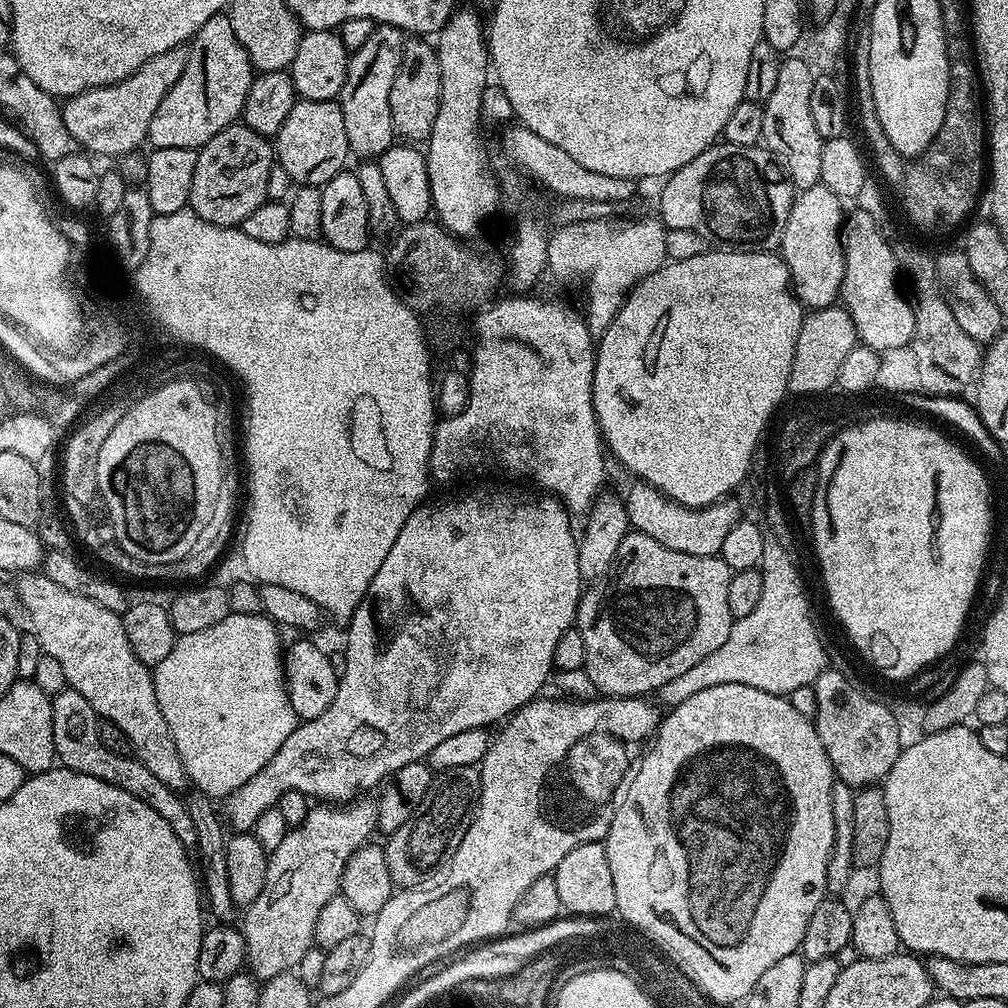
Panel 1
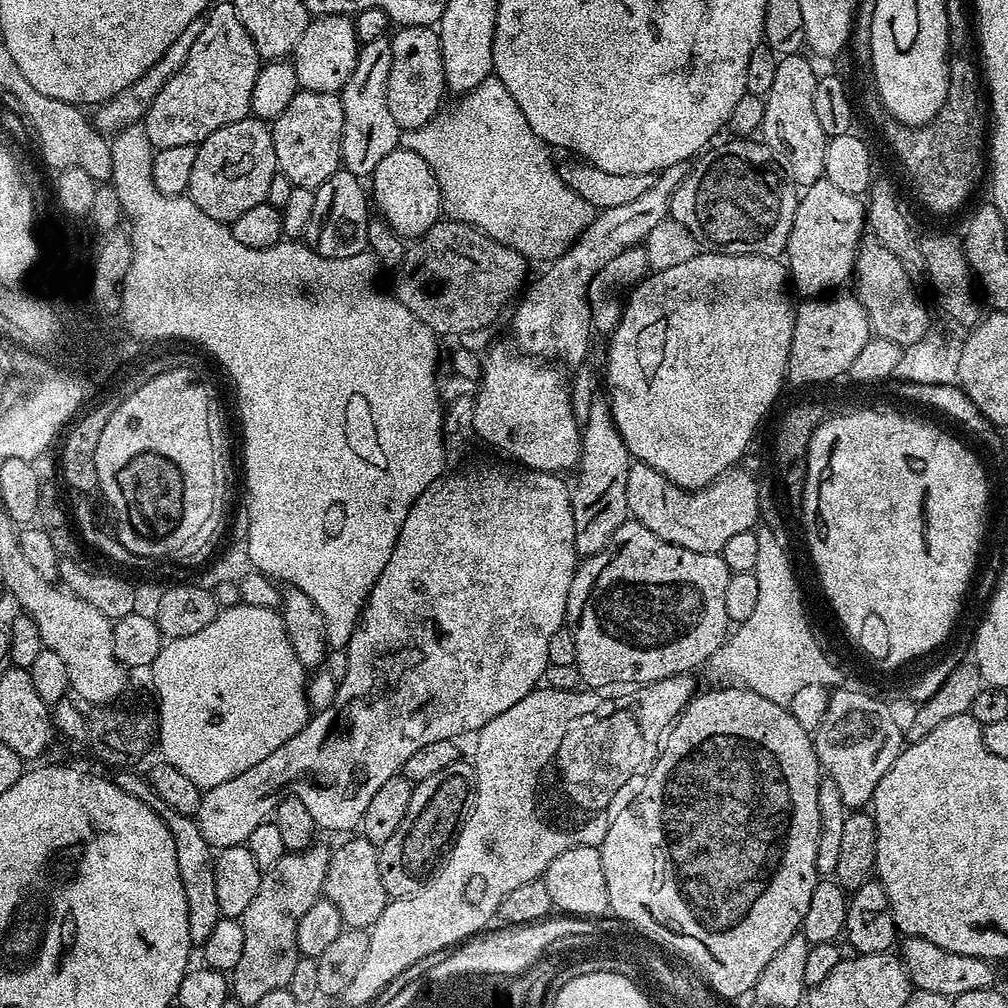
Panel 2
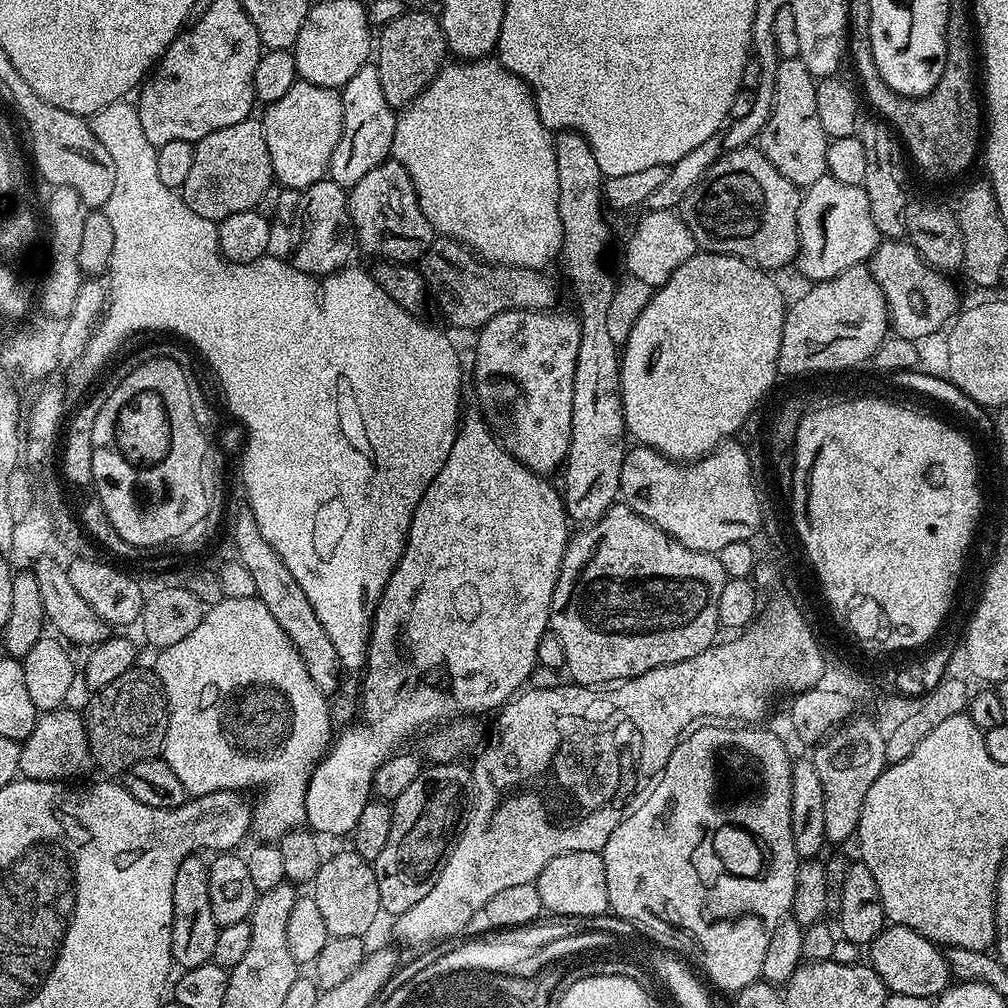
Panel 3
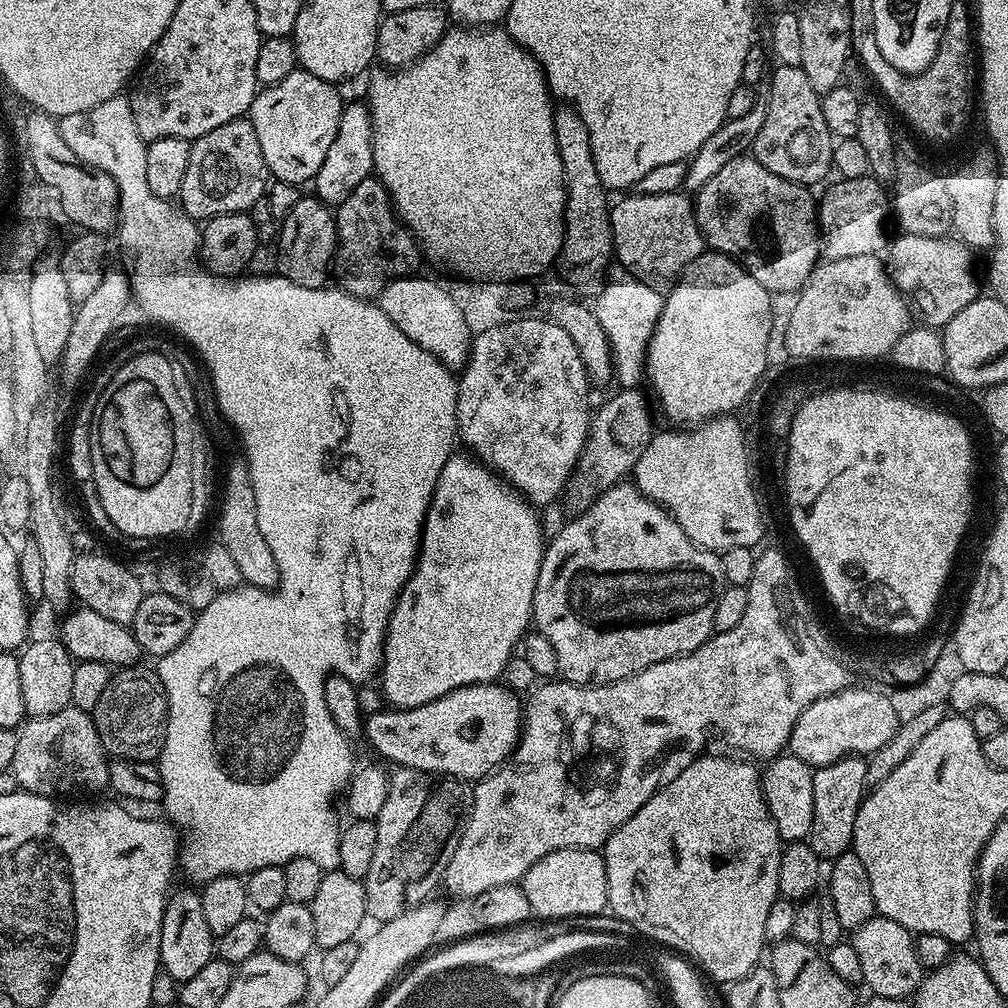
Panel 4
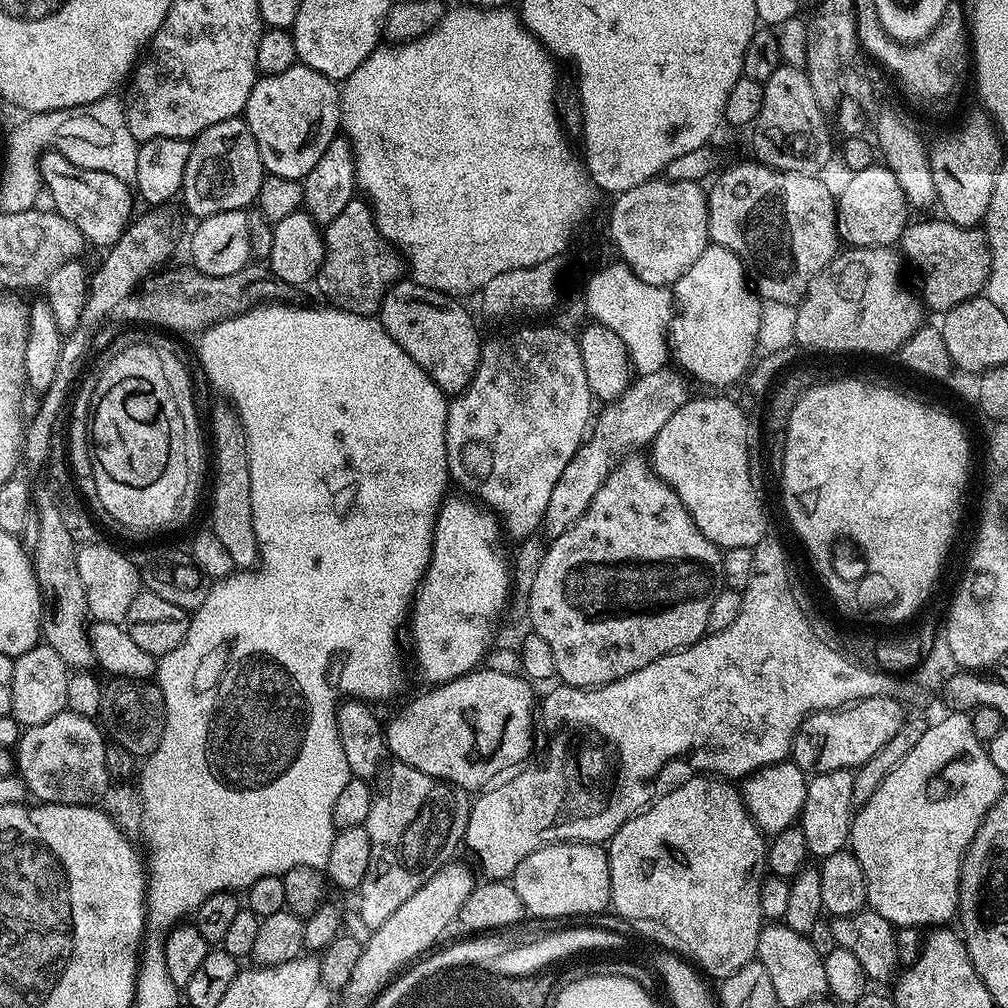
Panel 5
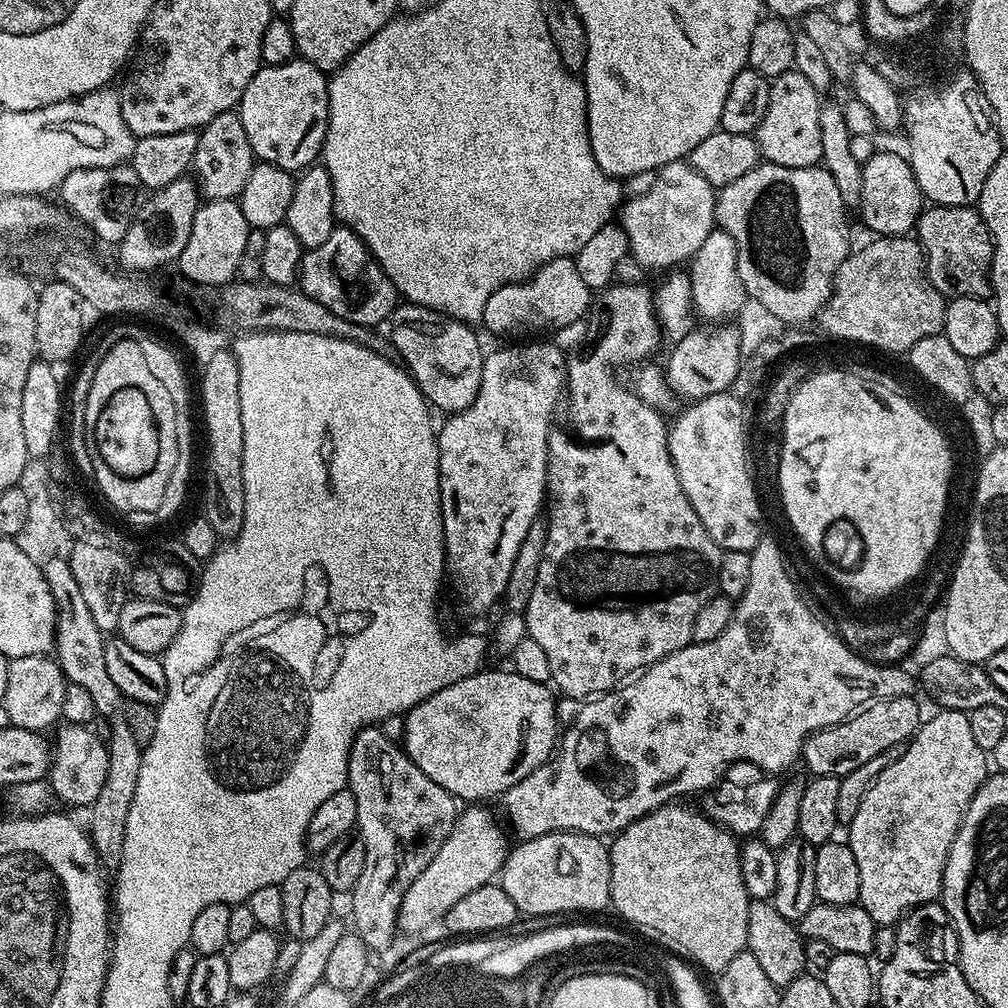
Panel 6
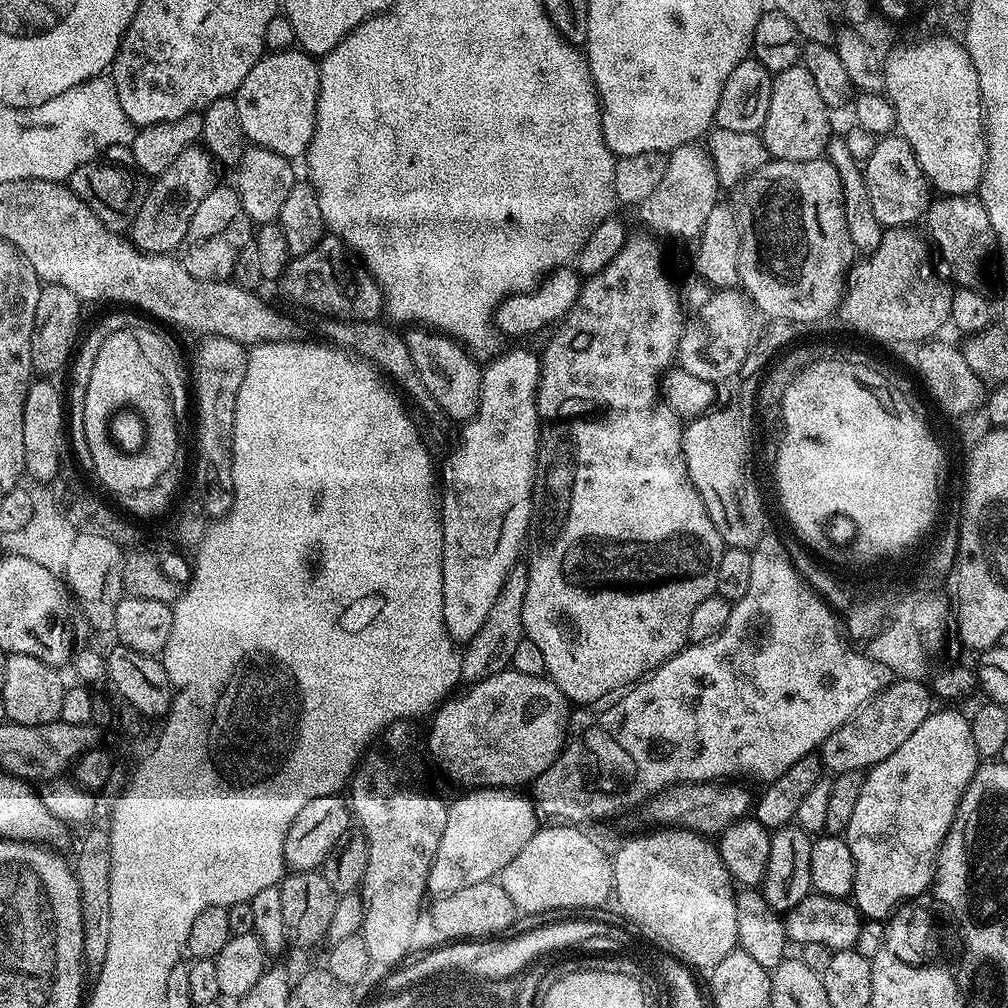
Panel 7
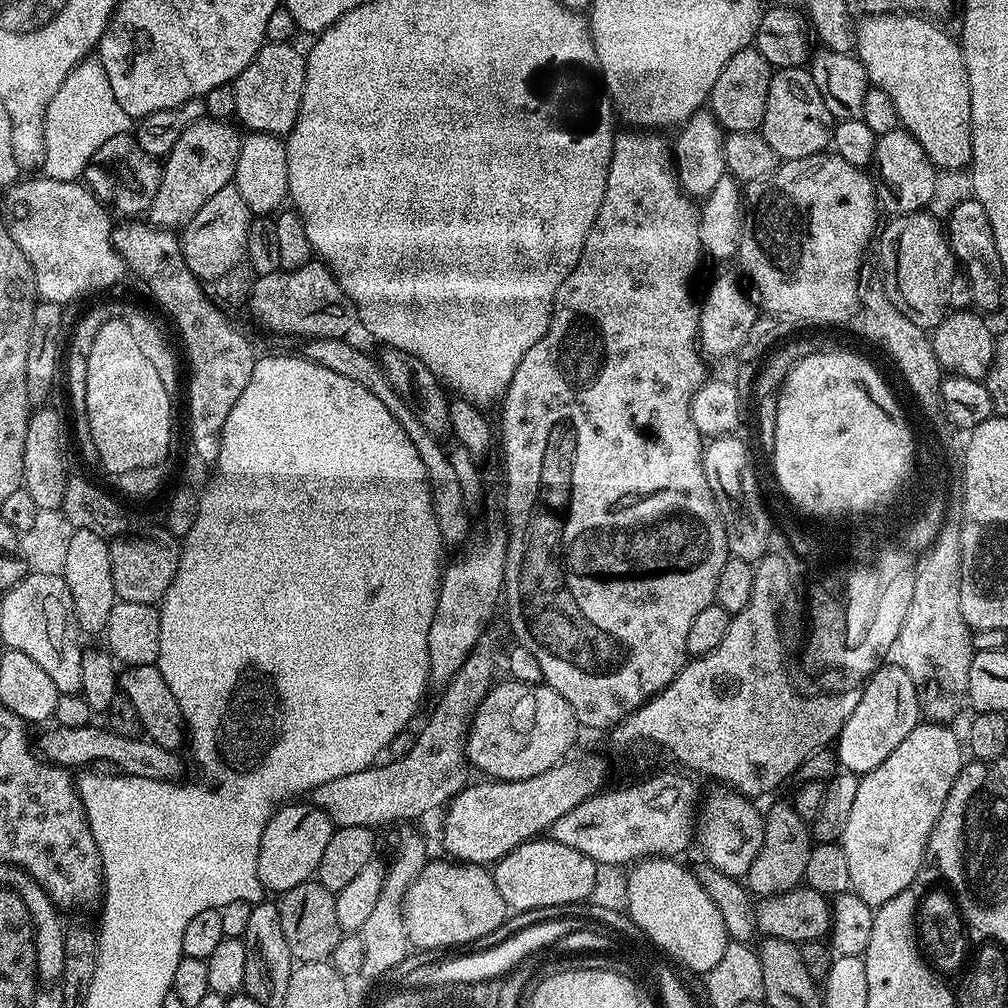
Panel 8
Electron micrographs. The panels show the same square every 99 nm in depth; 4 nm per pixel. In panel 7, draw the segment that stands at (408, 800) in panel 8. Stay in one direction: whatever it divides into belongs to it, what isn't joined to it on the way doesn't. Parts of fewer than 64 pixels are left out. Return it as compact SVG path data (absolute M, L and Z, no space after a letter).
M517 566L512 569L498 594L498 599L494 601L494 607L490 609L490 614L486 614L486 622L482 622L482 630L478 630L478 634L474 634L474 638L463 645L460 658L461 681L474 685L494 674L509 671L518 642L525 639L522 598L526 596L526 576L523 567Z

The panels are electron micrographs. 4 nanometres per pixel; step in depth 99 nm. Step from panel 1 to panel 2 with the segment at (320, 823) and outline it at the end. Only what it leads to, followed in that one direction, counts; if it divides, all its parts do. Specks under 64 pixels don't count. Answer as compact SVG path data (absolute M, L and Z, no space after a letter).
M311 846L304 851L289 851L272 868L267 869L260 877L258 894L254 894L254 902L246 906L242 917L246 942L242 949L242 958L238 966L230 973L230 992L234 999L242 1006L255 1006L266 994L279 988L287 988L290 974L294 974L294 966L300 961L300 947L298 946L298 922L302 922L302 914L314 906L316 900L321 899L326 870L328 869L329 849Z

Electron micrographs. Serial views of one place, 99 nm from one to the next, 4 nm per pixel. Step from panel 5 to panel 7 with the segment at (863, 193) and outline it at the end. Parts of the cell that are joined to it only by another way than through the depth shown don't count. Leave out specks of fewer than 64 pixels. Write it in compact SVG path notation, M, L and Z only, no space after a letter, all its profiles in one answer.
M893 134L879 137L874 146L874 154L863 161L864 177L866 178L866 190L870 190L870 207L874 209L874 218L884 228L902 228L915 225L916 219L927 213L930 203L930 185L924 176L924 172L918 166L918 158L914 158L914 150L910 150L910 142L906 142L903 136Z

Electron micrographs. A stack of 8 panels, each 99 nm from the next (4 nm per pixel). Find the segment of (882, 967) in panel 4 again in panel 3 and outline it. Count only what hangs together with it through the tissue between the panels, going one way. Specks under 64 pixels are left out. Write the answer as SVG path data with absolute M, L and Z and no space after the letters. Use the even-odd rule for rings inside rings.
M889 923L872 939L866 952L870 967L882 978L892 994L939 997L953 983L954 975L948 965L947 955L922 933L904 925ZM869 951L869 952L868 952ZM872 959L872 960L871 960Z

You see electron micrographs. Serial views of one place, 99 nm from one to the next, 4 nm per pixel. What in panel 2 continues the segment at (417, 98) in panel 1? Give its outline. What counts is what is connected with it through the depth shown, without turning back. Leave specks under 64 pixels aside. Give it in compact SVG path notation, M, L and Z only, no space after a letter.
M400 26L395 31L390 36L392 57L390 78L386 82L386 106L390 106L390 114L401 130L421 128L441 111L440 103L446 97L440 34L432 26Z

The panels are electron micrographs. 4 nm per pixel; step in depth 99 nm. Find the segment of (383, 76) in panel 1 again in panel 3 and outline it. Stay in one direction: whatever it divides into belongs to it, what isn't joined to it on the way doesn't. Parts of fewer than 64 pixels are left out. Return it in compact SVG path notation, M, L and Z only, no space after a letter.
M372 62L364 64L362 70L344 84L340 97L344 107L344 125L338 146L334 146L334 154L330 158L328 176L350 190L362 182L362 177L370 174L374 166L391 157L397 113L386 102L386 94L382 94L382 78L378 78L378 70Z

